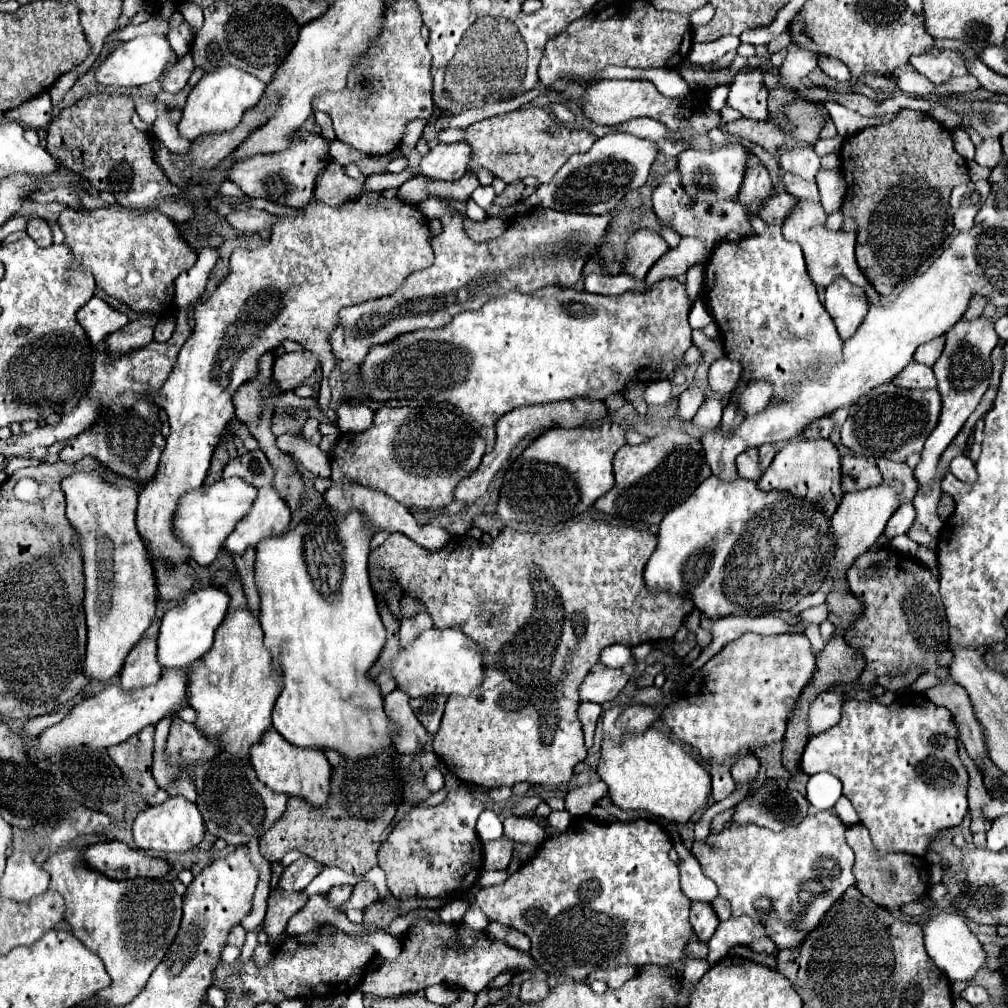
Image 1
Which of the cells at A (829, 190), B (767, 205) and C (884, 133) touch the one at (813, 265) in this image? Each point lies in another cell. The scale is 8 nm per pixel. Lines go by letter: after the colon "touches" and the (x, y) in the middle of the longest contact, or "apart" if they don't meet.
A: touches (823, 208)
B: touches (790, 212)
C: touches (858, 264)

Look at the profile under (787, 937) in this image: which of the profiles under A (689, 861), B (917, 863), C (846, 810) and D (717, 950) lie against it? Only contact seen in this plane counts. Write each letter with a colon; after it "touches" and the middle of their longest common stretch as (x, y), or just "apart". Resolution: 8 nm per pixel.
A: touches (704, 872)
B: touches (852, 866)
C: touches (840, 819)
D: touches (753, 920)

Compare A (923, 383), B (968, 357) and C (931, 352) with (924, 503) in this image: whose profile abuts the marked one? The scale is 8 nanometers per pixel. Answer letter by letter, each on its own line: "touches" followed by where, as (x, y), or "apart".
A: apart
B: touches (928, 493)
C: apart

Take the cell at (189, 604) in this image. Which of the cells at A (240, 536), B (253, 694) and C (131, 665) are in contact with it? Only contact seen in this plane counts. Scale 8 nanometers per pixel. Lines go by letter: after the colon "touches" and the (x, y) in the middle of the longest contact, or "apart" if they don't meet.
A: apart
B: touches (223, 617)
C: touches (156, 659)

